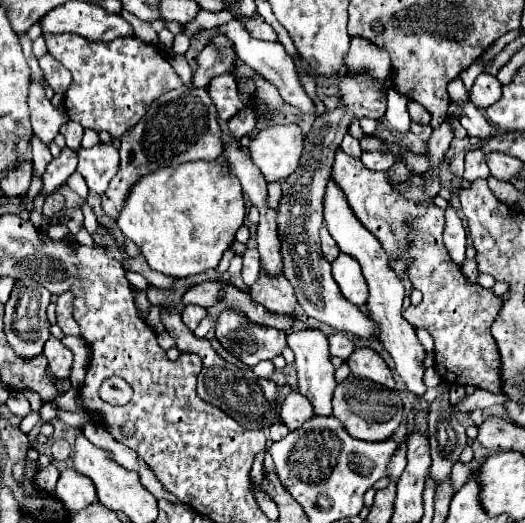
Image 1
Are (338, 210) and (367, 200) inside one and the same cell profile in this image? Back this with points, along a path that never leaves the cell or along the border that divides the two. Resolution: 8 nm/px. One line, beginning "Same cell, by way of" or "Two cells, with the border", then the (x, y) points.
Two cells, with the border (331, 180), (334, 180), (337, 188), (342, 190), (357, 220), (374, 237), (377, 237), (377, 240), (380, 241), (389, 257)

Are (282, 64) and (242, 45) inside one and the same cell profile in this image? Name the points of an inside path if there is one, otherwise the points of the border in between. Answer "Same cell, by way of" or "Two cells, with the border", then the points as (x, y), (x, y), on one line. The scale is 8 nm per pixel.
Same cell, by way of (262, 52)

